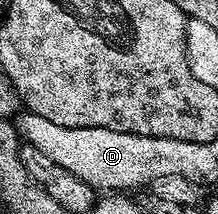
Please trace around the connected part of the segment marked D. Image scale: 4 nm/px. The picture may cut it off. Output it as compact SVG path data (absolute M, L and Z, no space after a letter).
M29 111L23 114L16 125L21 138L96 191L126 193L128 189L145 188L163 176L179 175L192 182L198 177L198 143L194 140L136 135L102 127L64 127Z

